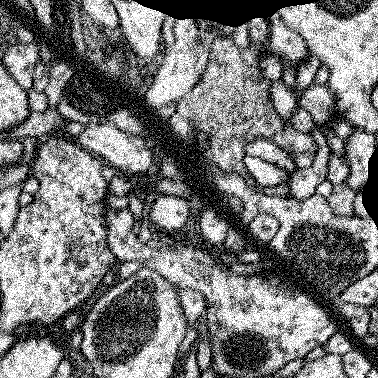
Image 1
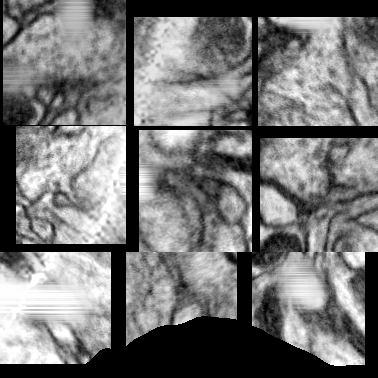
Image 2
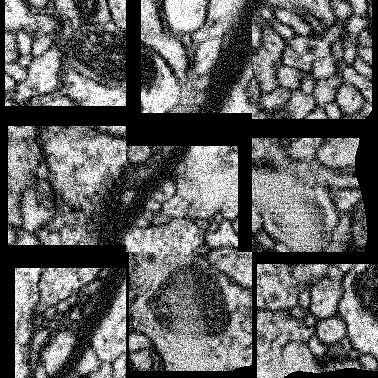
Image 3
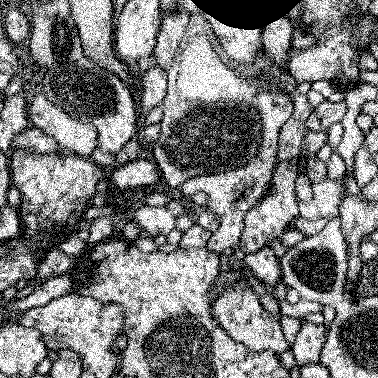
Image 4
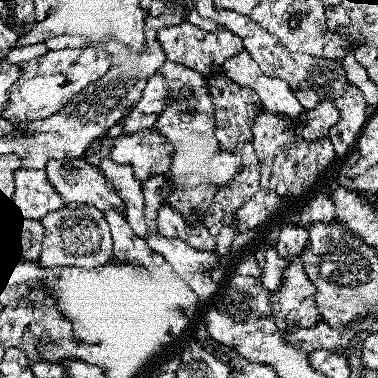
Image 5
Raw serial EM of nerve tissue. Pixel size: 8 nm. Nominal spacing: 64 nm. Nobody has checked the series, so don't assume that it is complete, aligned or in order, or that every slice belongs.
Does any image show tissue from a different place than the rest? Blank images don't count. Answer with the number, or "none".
5

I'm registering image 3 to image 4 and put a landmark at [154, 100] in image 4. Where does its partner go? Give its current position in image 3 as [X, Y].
[200, 76]

